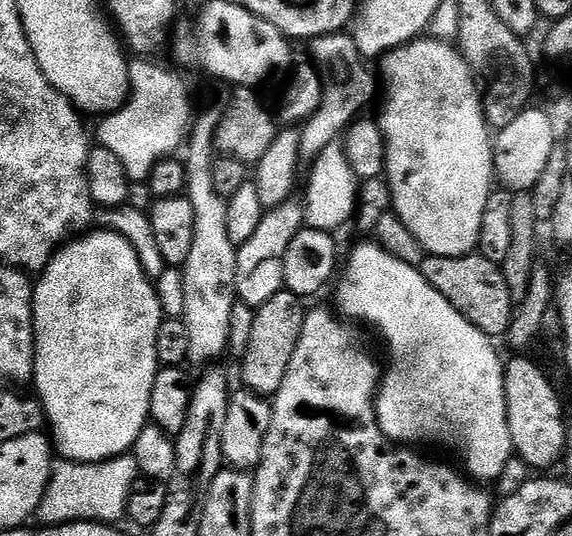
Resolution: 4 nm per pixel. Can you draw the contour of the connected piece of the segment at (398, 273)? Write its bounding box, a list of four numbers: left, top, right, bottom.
[337,245,515,482]

